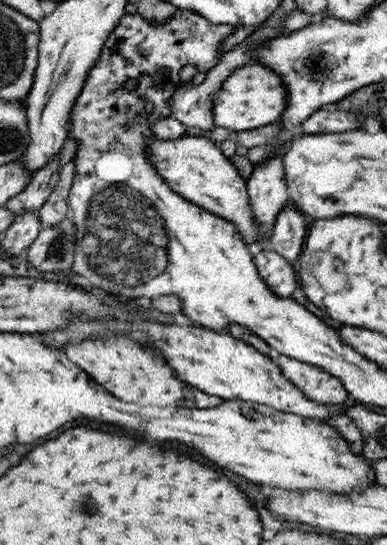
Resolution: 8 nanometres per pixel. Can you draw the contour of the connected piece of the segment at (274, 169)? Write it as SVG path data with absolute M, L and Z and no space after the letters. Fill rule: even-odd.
M281 155L273 159L263 159L257 163L248 179L248 195L252 201L253 213L261 221L261 241L255 251L270 249L269 239L276 227L281 210L290 203L288 198L288 179L284 159Z

